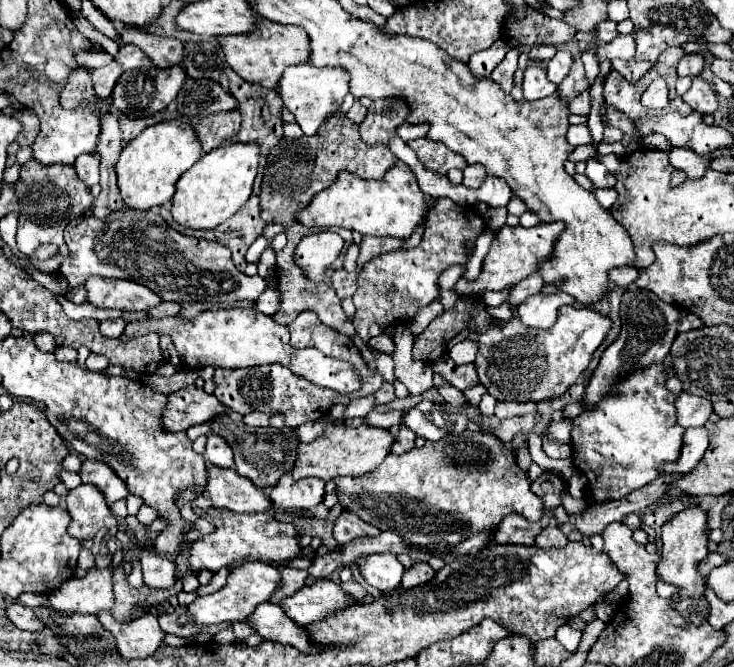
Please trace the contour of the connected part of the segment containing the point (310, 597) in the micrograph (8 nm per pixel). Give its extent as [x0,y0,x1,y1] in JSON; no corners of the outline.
[282,578,358,626]

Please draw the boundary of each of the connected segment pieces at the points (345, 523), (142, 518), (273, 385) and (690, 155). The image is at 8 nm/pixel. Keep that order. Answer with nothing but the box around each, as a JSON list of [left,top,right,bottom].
[[334,512,378,545],[136,506,158,526],[214,364,348,428],[670,148,714,178]]

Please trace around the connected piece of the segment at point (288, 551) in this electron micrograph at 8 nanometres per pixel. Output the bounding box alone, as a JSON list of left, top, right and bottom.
[190,508,302,572]

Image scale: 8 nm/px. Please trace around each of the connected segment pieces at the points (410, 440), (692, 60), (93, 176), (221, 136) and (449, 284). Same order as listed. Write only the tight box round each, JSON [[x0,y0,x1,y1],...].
[[390,428,416,456],[678,54,704,76],[74,156,100,188],[196,110,240,152],[440,268,464,290]]

